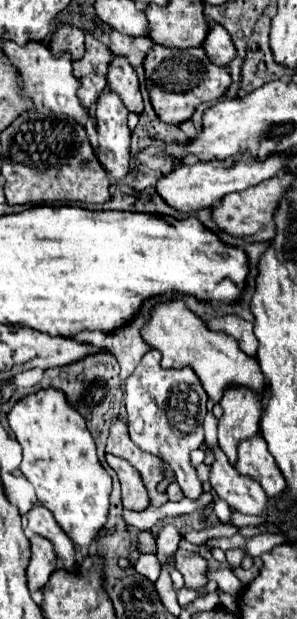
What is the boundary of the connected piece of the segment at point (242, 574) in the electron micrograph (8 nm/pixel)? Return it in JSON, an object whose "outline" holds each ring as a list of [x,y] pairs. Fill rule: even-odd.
{"outline":[[[258,564],[258,566],[254,566],[254,568],[250,568],[250,570],[244,570],[244,568],[240,568],[240,566],[230,568],[230,570],[240,578],[240,582],[242,582],[242,584],[250,584],[250,580],[252,580],[252,578],[256,578],[256,574],[258,574],[260,564]]]}

